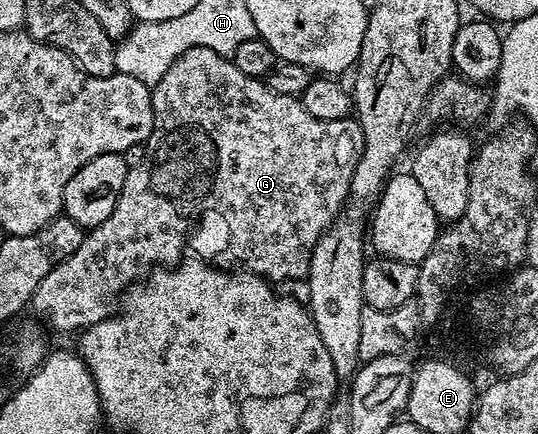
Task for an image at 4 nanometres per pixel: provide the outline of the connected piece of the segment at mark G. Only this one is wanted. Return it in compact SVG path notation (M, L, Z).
M191 47L191 51L183 51L171 67L167 67L167 75L152 86L153 95L153 130L145 142L145 154L139 166L129 170L123 183L123 191L119 191L119 203L115 203L115 211L103 223L88 230L79 243L79 251L75 255L67 255L63 263L59 263L35 287L31 309L41 317L49 317L49 325L53 329L62 329L69 333L72 329L84 331L95 323L113 316L119 298L130 285L142 280L154 267L172 267L178 264L177 245L186 241L194 249L196 256L218 267L240 267L242 270L264 277L270 283L277 281L297 281L308 278L311 255L315 251L315 243L325 234L326 229L342 216L341 208L350 200L349 188L351 175L355 175L355 163L359 163L359 155L363 151L363 131L361 124L352 116L343 119L315 119L301 106L297 97L288 97L270 89L264 80L243 75L232 59L224 53L216 53L207 47Z

